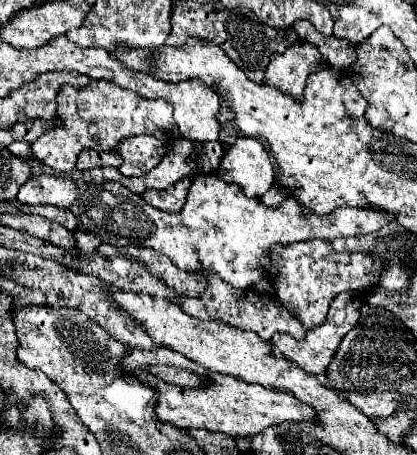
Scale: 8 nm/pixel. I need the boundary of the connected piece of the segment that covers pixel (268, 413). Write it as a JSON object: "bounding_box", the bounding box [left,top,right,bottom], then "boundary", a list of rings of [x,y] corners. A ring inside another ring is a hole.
{"bounding_box":[121,348,315,438],"boundary":[[[133,348],[133,352],[121,360],[121,366],[137,374],[141,382],[151,384],[157,390],[157,418],[161,422],[173,422],[177,428],[183,428],[183,430],[203,428],[209,432],[223,432],[225,436],[231,436],[231,438],[239,438],[239,436],[249,438],[285,420],[315,422],[315,410],[309,404],[303,404],[297,398],[293,398],[293,392],[265,388],[259,384],[247,384],[247,382],[241,382],[241,378],[233,378],[233,376],[219,374],[219,372],[209,372],[197,366],[195,362],[191,362],[189,358],[185,358],[183,354],[177,354],[169,348],[157,348],[157,350]],[[157,364],[173,364],[179,368],[189,368],[193,372],[207,374],[213,382],[207,388],[181,388],[175,384],[167,384],[149,372],[149,368]]]}

